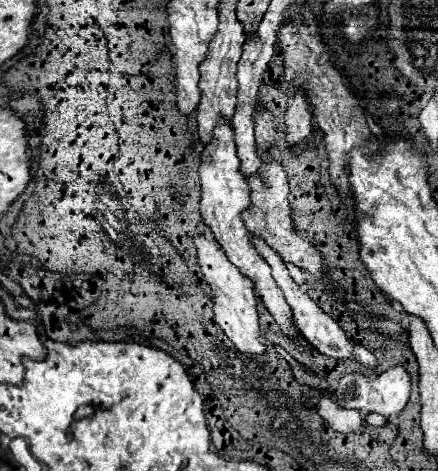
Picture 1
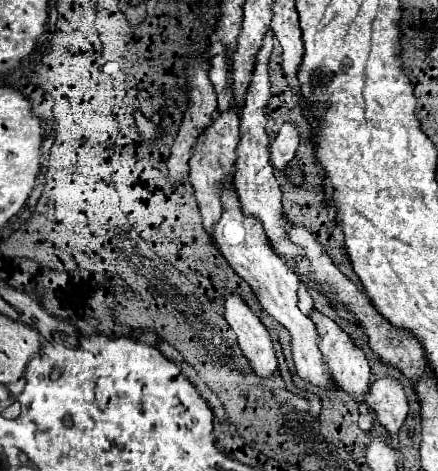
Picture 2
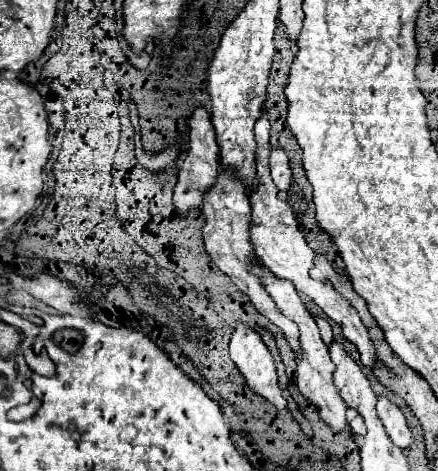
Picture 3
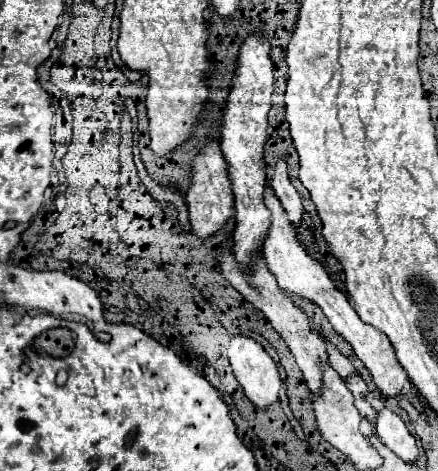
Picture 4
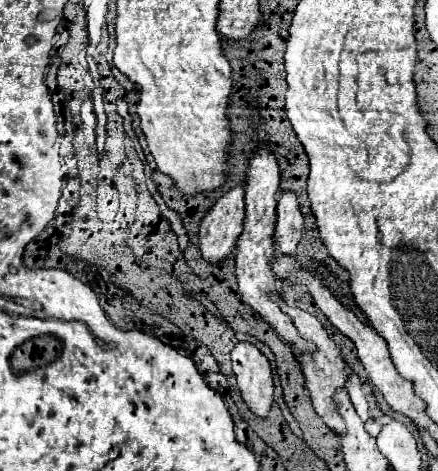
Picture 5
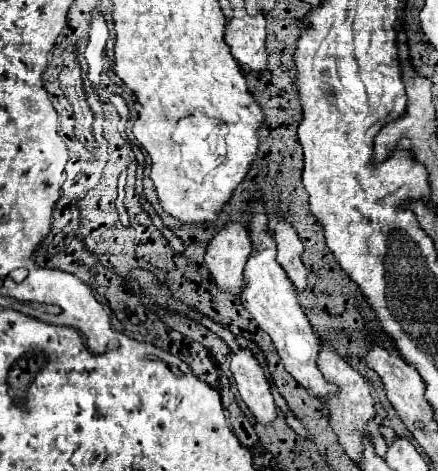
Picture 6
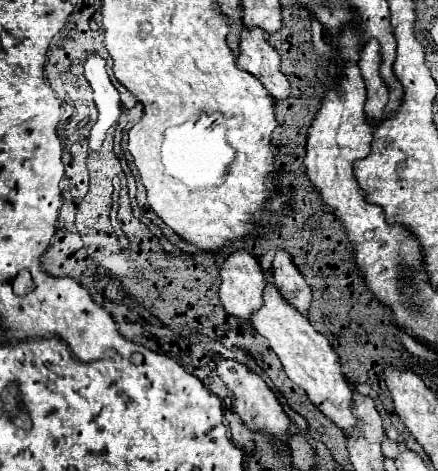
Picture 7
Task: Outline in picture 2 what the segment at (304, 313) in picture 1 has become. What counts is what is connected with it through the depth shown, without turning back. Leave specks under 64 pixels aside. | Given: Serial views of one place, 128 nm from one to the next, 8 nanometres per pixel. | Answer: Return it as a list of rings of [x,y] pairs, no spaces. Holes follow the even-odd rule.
[[[312,310],[310,312],[310,320],[314,322],[316,326],[316,332],[320,336],[320,352],[330,368],[330,374],[332,378],[346,390],[350,392],[358,402],[364,402],[364,392],[368,392],[368,384],[370,384],[370,362],[366,358],[366,354],[362,352],[362,348],[358,348],[354,344],[354,340],[344,332],[340,330],[340,326],[330,320],[328,316],[320,314],[318,310]]]

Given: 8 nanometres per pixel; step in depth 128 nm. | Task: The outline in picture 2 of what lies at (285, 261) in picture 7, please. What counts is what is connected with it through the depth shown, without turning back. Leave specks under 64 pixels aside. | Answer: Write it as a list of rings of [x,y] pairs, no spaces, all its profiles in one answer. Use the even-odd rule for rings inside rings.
[[[284,122],[276,140],[270,146],[270,162],[274,164],[274,168],[282,170],[294,158],[298,144],[300,144],[298,126],[292,122]]]

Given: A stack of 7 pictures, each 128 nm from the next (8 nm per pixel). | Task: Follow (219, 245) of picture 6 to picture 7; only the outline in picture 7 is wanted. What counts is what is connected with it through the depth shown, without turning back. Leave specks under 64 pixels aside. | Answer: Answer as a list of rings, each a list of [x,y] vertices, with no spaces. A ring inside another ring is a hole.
[[[236,250],[220,262],[220,300],[228,314],[250,324],[250,314],[262,304],[264,276],[248,250]]]

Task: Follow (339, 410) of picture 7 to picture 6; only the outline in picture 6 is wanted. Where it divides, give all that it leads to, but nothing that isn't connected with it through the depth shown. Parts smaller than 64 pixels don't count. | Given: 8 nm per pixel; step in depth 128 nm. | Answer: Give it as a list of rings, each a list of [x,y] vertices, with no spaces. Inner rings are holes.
[[[260,198],[250,200],[250,242],[252,242],[252,254],[244,266],[244,290],[240,294],[240,302],[246,306],[246,310],[252,314],[256,324],[272,338],[284,368],[310,390],[312,396],[326,400],[330,394],[338,392],[334,384],[326,382],[316,366],[316,358],[320,352],[320,340],[316,332],[312,330],[306,314],[298,306],[294,284],[288,280],[284,268],[276,262],[276,244],[274,236],[268,228],[268,214],[264,208],[264,202]]]

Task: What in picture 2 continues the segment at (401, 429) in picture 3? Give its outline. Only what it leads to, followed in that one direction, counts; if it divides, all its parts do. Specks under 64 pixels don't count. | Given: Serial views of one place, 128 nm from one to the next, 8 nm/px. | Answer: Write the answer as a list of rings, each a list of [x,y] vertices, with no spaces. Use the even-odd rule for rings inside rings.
[[[392,376],[378,378],[374,384],[370,384],[366,404],[390,434],[398,432],[408,414],[408,398],[404,394],[404,386]]]

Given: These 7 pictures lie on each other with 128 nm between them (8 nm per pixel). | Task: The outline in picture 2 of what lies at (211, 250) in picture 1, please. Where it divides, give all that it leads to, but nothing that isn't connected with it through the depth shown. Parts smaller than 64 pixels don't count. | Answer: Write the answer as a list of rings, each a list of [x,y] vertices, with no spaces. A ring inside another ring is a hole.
[[[224,294],[224,320],[236,332],[238,344],[244,356],[250,360],[256,374],[270,376],[278,366],[270,334],[260,322],[260,318],[250,310],[250,306],[244,304],[240,294]]]

